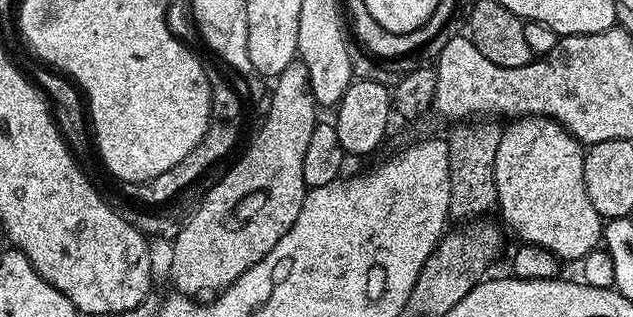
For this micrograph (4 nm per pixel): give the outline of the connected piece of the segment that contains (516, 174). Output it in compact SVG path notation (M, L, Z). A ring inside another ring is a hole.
M530 113L512 118L508 123L511 124L499 135L495 162L497 207L503 210L506 226L511 226L523 243L541 245L565 261L582 261L590 251L600 246L605 226L605 219L597 213L597 209L593 209L593 201L589 201L589 193L585 189L584 144L562 123L546 115Z

